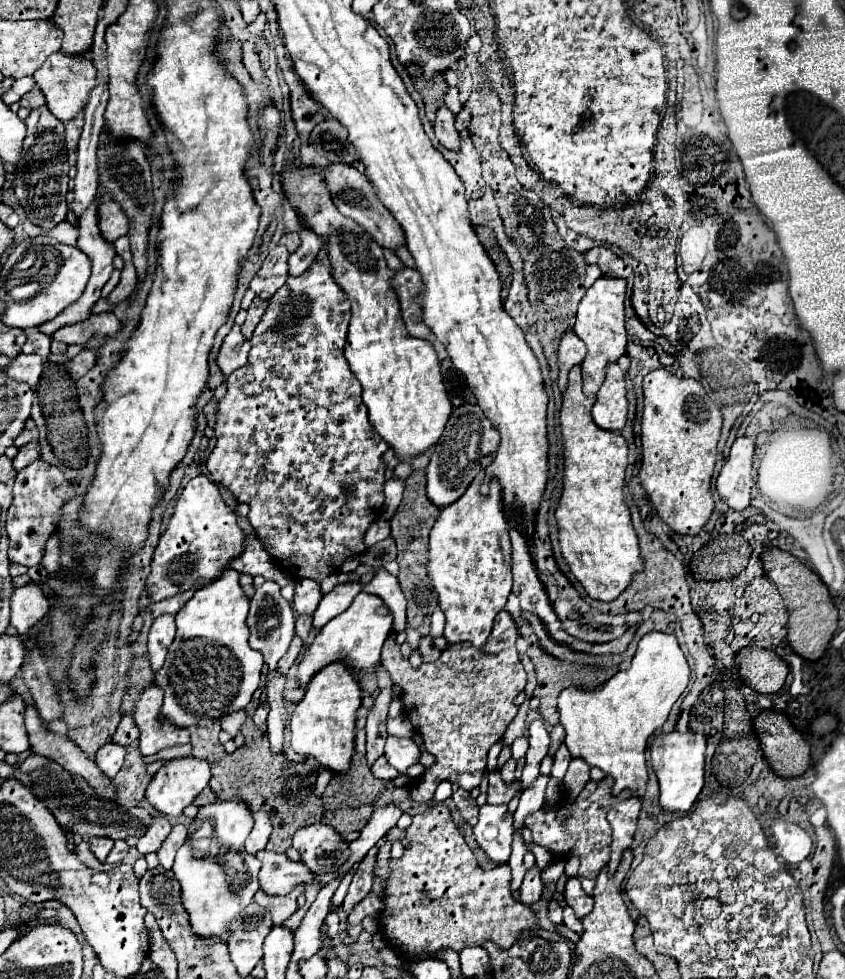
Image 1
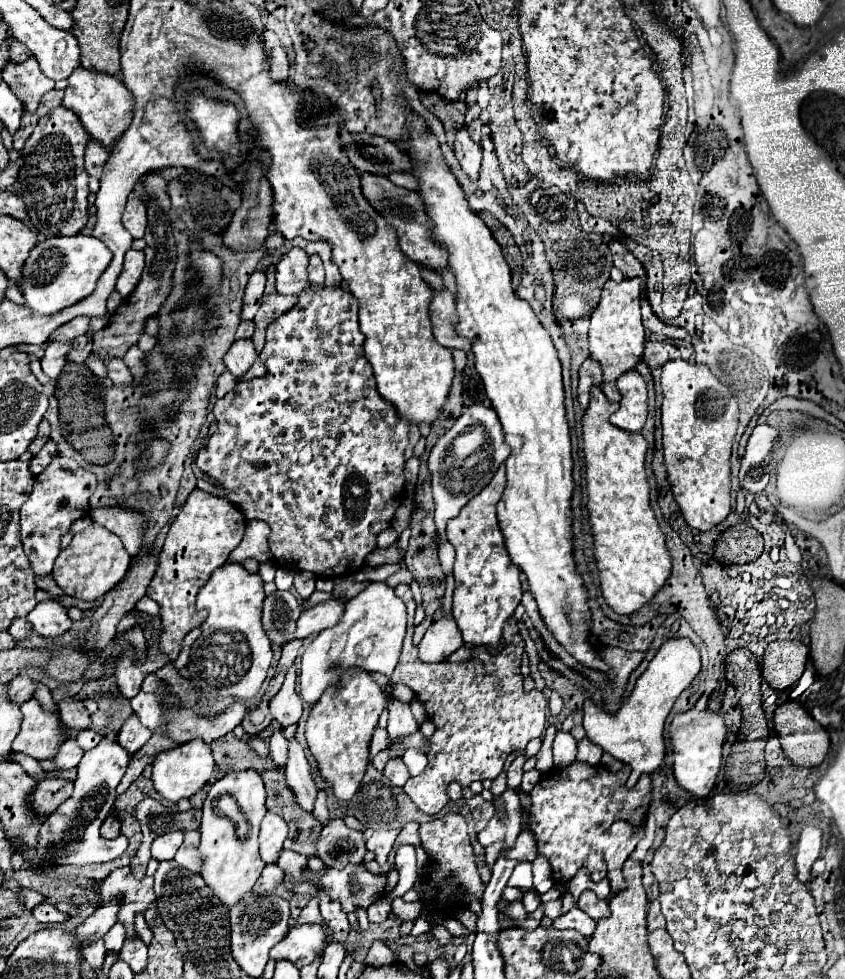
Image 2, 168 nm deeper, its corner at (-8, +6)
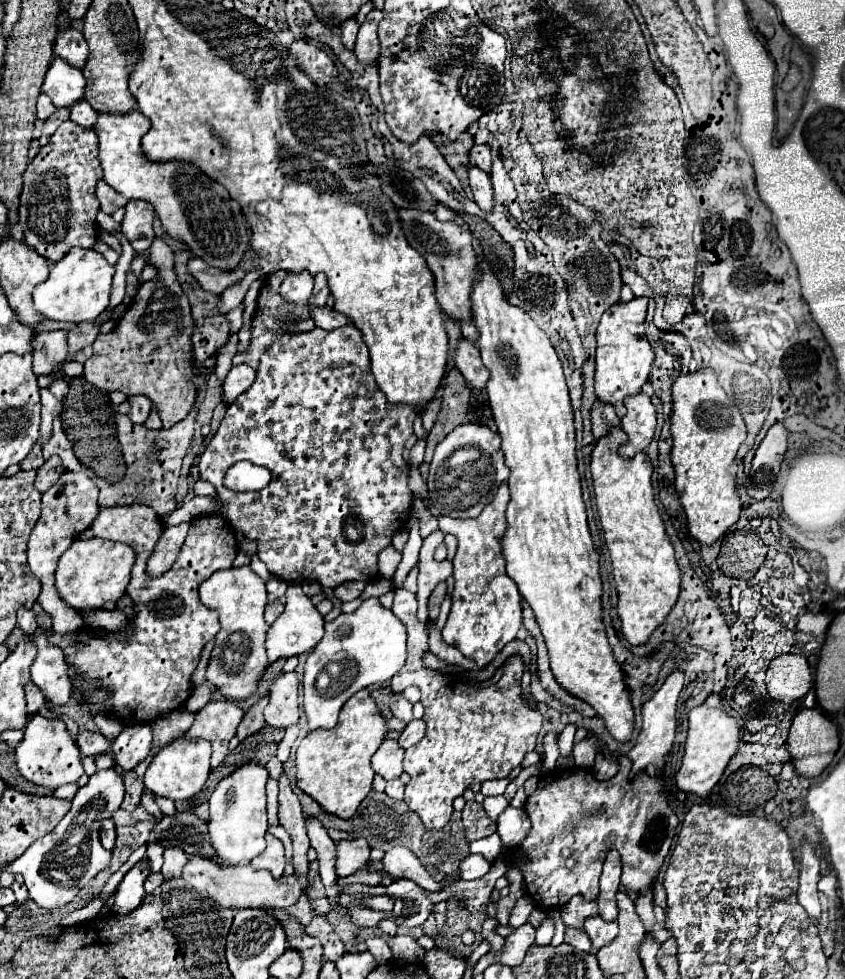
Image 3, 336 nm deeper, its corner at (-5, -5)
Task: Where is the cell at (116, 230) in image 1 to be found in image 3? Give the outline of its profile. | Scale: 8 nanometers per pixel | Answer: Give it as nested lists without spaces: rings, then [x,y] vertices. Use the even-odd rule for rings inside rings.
[[[129,201],[125,207],[125,219],[121,223],[123,235],[129,239],[135,251],[145,251],[151,247],[155,239],[153,233],[153,217],[155,211],[147,201]]]

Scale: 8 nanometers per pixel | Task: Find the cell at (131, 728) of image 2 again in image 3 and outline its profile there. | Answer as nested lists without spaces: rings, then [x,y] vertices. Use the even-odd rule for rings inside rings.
[[[149,725],[125,727],[123,733],[111,745],[115,763],[121,767],[121,771],[131,771],[139,761],[143,761],[151,753],[151,743],[153,731]]]

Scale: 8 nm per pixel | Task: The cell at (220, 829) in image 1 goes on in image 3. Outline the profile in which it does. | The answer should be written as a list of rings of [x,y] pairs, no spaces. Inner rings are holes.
[[[259,763],[241,765],[229,777],[221,779],[209,797],[211,821],[209,837],[217,851],[217,857],[225,865],[249,865],[255,855],[265,849],[267,833],[267,809],[265,809],[265,785],[269,779],[267,767]]]

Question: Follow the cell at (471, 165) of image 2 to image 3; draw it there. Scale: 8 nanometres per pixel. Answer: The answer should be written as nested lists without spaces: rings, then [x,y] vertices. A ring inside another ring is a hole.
[[[475,165],[469,167],[469,185],[475,197],[475,203],[483,209],[483,211],[491,211],[493,207],[493,191],[491,191],[491,177],[489,173],[475,169]]]

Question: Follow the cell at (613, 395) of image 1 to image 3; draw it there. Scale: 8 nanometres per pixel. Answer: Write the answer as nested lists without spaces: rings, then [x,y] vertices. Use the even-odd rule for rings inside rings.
[[[645,393],[627,397],[625,407],[627,415],[621,419],[621,423],[629,441],[619,449],[619,455],[633,457],[635,453],[645,451],[649,447],[657,427],[657,411]]]

